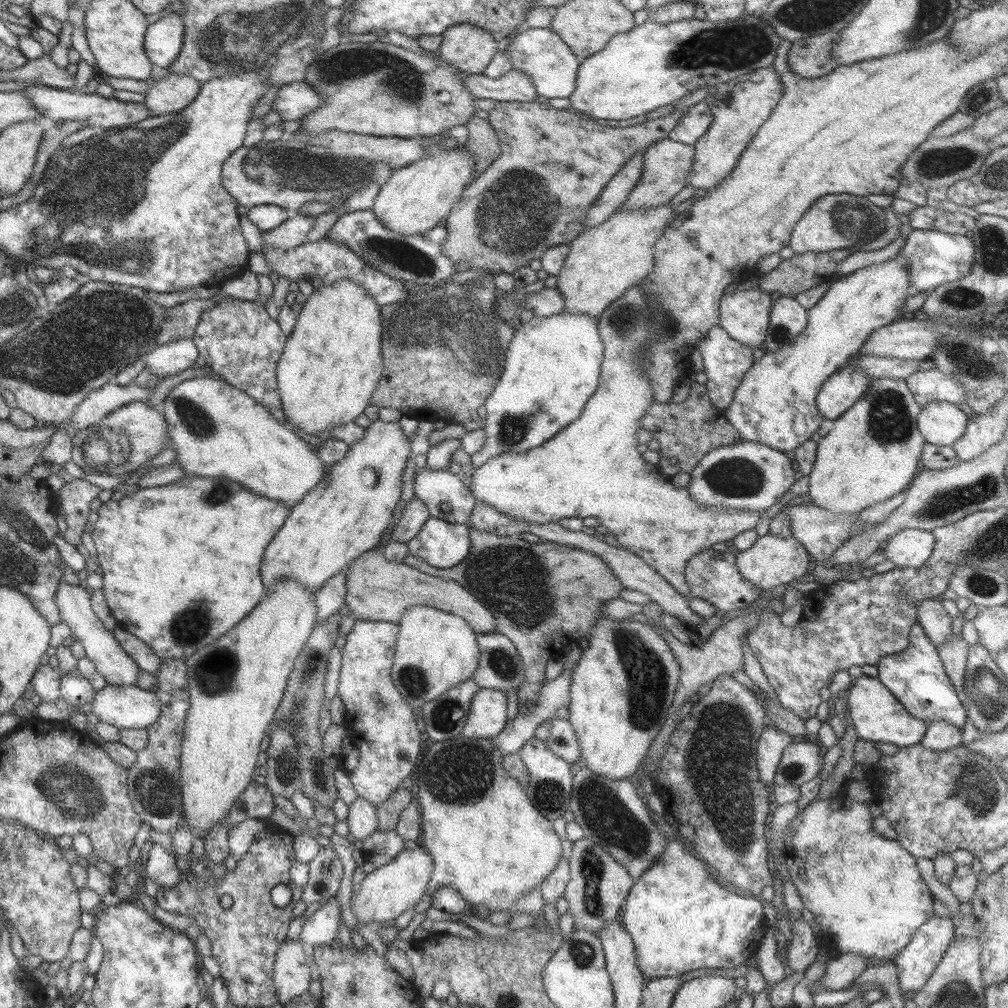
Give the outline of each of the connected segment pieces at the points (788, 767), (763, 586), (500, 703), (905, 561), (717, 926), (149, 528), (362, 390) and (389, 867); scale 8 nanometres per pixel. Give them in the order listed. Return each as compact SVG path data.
M803 739L789 743L775 768L773 785L799 786L819 776L823 757L819 754L819 744L813 739Z
M767 533L757 536L750 548L734 554L734 564L741 577L759 588L760 592L773 590L777 593L782 586L804 579L810 572L813 561L792 536L778 537Z
M491 688L477 689L471 697L467 719L460 735L465 738L491 739L507 720L506 694Z
M907 529L889 536L879 552L898 568L921 567L930 556L934 538L930 532Z
M672 840L657 861L634 880L619 921L631 937L636 968L650 980L703 968L729 970L742 964L755 930L765 926L761 910L760 898L733 893L690 854L683 840Z
M185 476L172 484L143 488L117 502L108 501L101 504L97 510L97 521L91 526L89 533L97 551L96 564L101 570L102 587L100 591L103 593L106 605L109 607L111 617L116 621L117 627L141 640L160 659L185 659L200 647L219 639L235 624L238 624L261 601L261 597L265 597L263 593L266 588L259 576L260 563L267 544L283 525L289 510L290 508L281 502L252 494L235 481L225 478Z
M337 280L321 286L305 298L296 316L295 326L285 341L275 368L275 378L283 420L307 435L329 427L354 422L369 404L371 393L381 376L381 315L379 306L365 289L351 280Z
M421 846L412 850L403 849L391 858L389 862L374 868L367 873L355 888L349 900L350 911L357 922L390 923L401 912L412 908L427 892L426 886L430 880L432 860Z

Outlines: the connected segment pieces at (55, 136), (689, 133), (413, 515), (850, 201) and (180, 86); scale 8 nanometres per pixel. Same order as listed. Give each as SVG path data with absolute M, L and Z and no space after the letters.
M75 120L61 121L61 124L53 125L53 128L49 128L43 134L43 140L41 140L41 144L38 146L36 160L29 177L31 183L33 183L33 188L35 188L37 181L39 181L39 177L41 177L41 173L43 173L43 169L45 169L51 154L57 148L61 148L61 140L84 126L87 126L87 122L75 122Z
M699 100L697 104L687 107L687 111L681 115L681 119L677 121L666 138L677 143L693 146L703 133L709 130L711 119L713 119L713 114L711 114L709 106Z
M415 498L405 503L399 522L395 524L389 539L398 543L407 543L419 528L430 518L427 508Z
M825 195L815 199L815 202L807 208L807 211L795 221L787 248L793 251L793 255L801 253L824 253L854 246L855 240L859 240L859 228L867 224L867 216L883 218L881 212L867 202L866 197L853 195Z
M166 74L147 86L143 103L151 117L169 115L187 107L199 88L199 82L189 76Z

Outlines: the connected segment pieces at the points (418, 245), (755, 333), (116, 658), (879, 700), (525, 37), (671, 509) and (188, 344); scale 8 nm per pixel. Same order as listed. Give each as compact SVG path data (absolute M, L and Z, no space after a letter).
M372 209L356 210L343 213L325 232L329 241L335 241L345 247L349 247L357 257L371 265L380 272L394 278L396 282L404 284L411 281L414 285L435 285L453 275L461 272L455 268L445 256L441 256L441 243L445 241L447 232L443 226L435 226L429 231L415 235L395 235L393 231L385 229L377 217L373 215Z
M759 289L727 292L719 297L718 325L735 341L761 347L772 302Z
M59 581L57 583L57 591L55 591L55 604L60 622L69 627L71 631L70 637L83 646L84 657L93 664L94 669L105 680L107 685L127 686L135 684L139 668L123 652L123 648L117 644L113 634L109 633L93 615L89 590L79 585L69 585Z
M861 675L853 678L852 685L847 689L847 710L849 712L846 713L846 720L854 728L857 738L861 740L872 743L885 742L885 744L893 744L893 746L903 748L917 744L925 732L926 722L911 716L875 677Z
M547 27L529 28L516 35L505 53L509 55L513 70L523 72L533 85L536 95L543 98L568 98L573 92L579 62L575 54Z
M635 285L611 301L597 321L598 335L602 344L599 382L579 416L563 427L555 436L541 445L519 453L503 452L473 469L471 493L476 502L491 506L496 512L512 520L528 524L558 523L563 518L595 518L619 543L620 548L637 556L675 588L681 596L691 597L685 584L684 567L691 556L710 549L711 545L731 541L735 535L754 529L761 513L733 511L724 507L703 509L690 500L685 488L674 488L669 478L641 458L637 451L636 432L639 418L653 403L649 381L641 371L641 348L645 348L649 313L645 310L645 297Z
M183 337L175 341L155 346L145 354L144 368L155 377L164 378L177 374L185 368L193 367L198 352L192 337Z

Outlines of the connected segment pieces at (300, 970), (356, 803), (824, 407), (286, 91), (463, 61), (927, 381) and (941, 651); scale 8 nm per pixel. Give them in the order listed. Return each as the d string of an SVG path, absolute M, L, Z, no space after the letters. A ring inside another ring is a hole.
M286 938L279 943L272 967L272 986L280 1007L307 991L312 981L311 969L298 939Z
M356 797L347 809L345 818L348 833L355 840L362 841L377 830L377 818L374 806L361 797Z
M852 361L846 363L828 379L825 379L819 391L815 393L815 408L819 416L825 420L834 421L859 397L863 397L871 379L873 378L861 374L853 366Z
M301 81L281 85L273 99L271 110L279 113L281 121L300 120L317 106L321 106L319 93Z
M457 24L440 35L438 58L467 75L483 73L496 50L489 32L469 24Z
M936 369L919 370L911 373L905 380L906 390L911 392L913 400L923 406L929 402L947 402L949 404L965 403L965 390L961 388L959 382L955 382L951 376L945 376L943 372Z
M953 635L949 640L936 647L943 670L951 682L959 698L962 696L961 688L965 676L965 659L967 659L969 645L961 638Z

